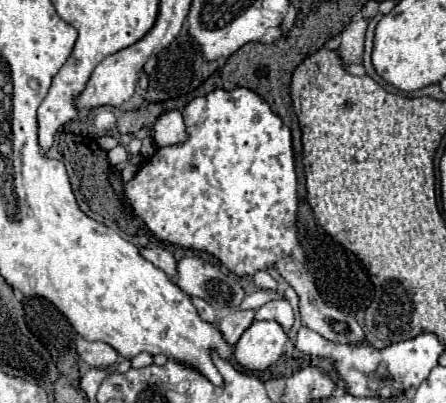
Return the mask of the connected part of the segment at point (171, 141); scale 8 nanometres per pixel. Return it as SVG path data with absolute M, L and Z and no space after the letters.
M168 111L156 121L154 141L158 147L172 147L178 143L186 143L186 125L180 111Z

